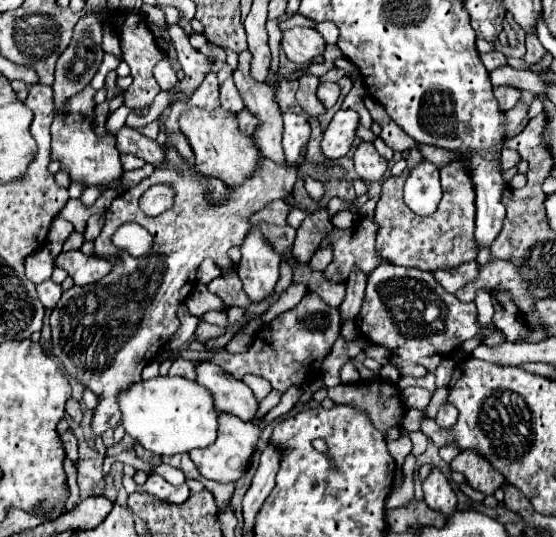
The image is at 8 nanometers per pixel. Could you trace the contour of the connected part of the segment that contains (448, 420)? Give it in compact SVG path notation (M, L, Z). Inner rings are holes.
M451 404L441 406L441 410L439 410L437 416L435 416L435 422L437 422L439 428L451 430L451 428L455 426L455 422L457 422L457 408L451 406Z

